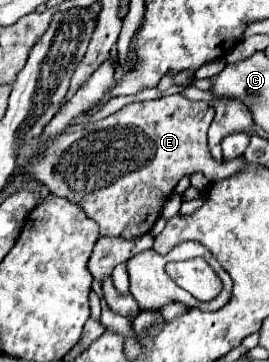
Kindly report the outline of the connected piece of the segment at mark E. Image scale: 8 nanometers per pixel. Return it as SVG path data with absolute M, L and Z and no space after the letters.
M181 95L161 97L159 101L155 99L155 101L131 103L105 119L71 125L67 131L59 135L59 139L47 145L47 153L43 153L43 159L35 161L35 165L31 165L27 173L33 179L47 185L53 195L67 197L77 205L83 205L87 217L99 223L101 233L105 237L121 237L133 241L151 231L151 227L161 215L161 209L169 193L175 189L175 185L183 175L201 171L209 181L215 181L215 179L227 179L251 165L247 163L245 157L237 157L231 161L227 159L215 161L211 157L207 149L207 129L213 121L213 115L215 109L209 103L189 101Z

